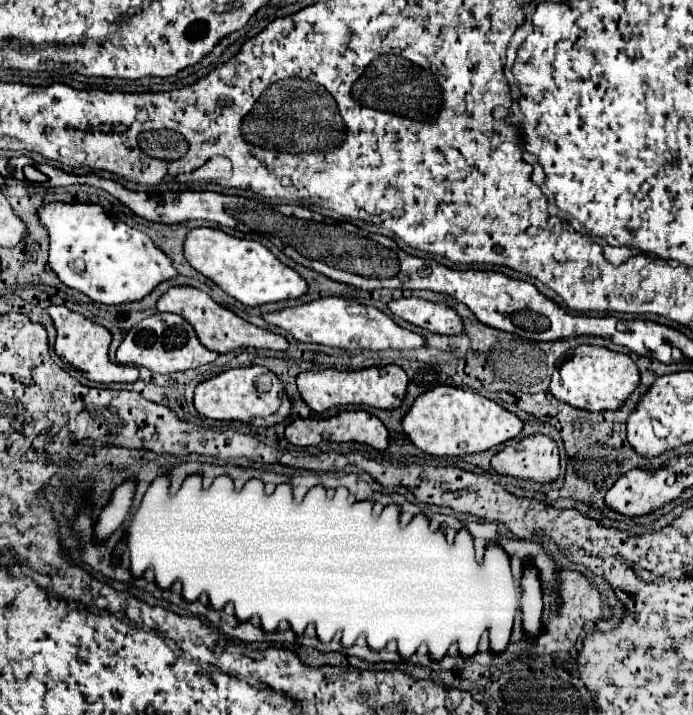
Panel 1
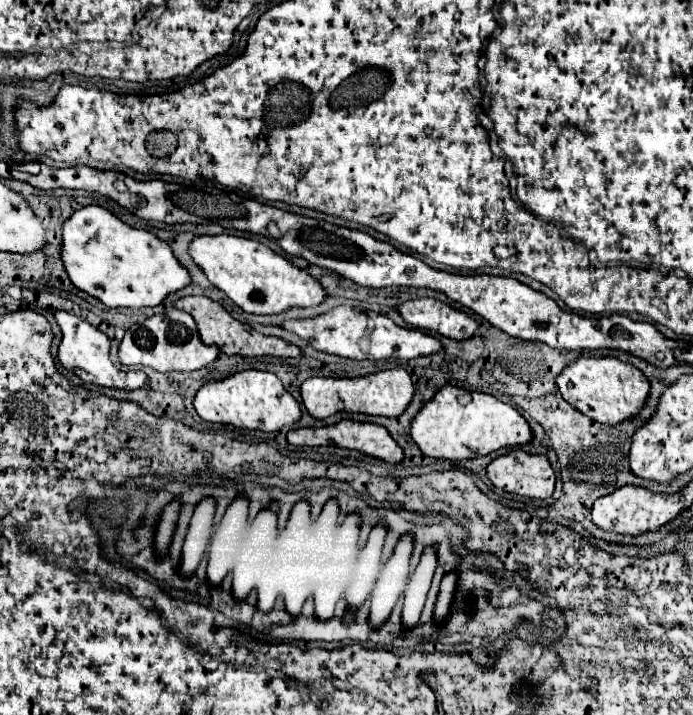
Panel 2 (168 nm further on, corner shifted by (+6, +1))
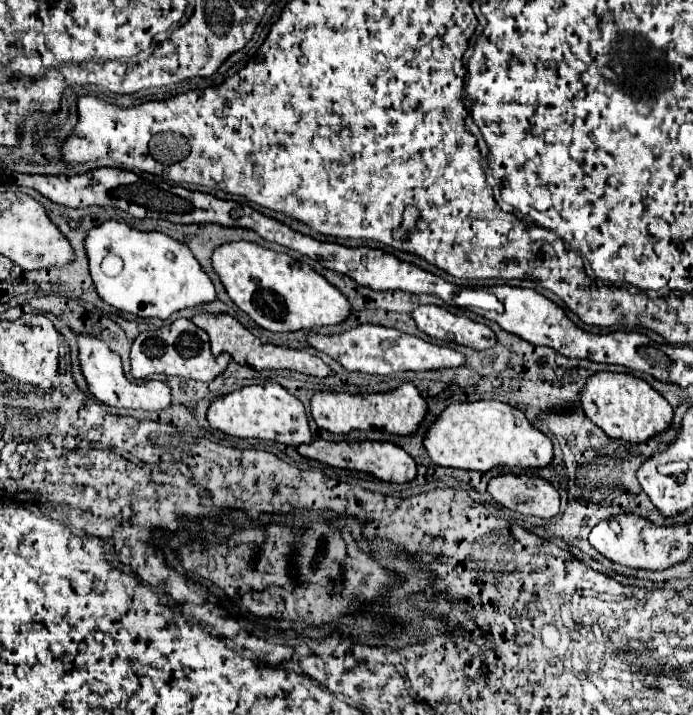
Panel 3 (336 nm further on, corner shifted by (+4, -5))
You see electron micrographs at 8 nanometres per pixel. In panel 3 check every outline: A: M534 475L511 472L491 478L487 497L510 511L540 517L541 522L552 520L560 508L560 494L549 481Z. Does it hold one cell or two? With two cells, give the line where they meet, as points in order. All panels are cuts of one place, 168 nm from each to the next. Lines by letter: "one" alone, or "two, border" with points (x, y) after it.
A: one

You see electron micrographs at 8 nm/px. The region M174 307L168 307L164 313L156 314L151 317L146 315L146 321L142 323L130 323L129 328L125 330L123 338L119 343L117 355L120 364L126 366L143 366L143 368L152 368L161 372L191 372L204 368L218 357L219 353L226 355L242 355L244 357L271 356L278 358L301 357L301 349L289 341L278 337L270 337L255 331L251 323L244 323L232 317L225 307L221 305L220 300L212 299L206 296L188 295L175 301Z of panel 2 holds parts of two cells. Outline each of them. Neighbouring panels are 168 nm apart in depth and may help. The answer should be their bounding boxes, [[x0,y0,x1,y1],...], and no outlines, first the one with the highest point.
[[174,295,301,358],[117,307,218,372]]

